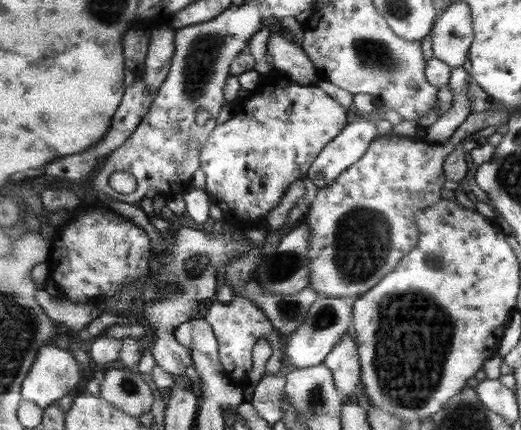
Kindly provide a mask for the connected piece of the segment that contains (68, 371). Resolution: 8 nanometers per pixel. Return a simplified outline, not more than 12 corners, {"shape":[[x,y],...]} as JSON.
{"shape":[[43,345],[23,379],[22,400],[45,410],[71,394],[79,366]]}

